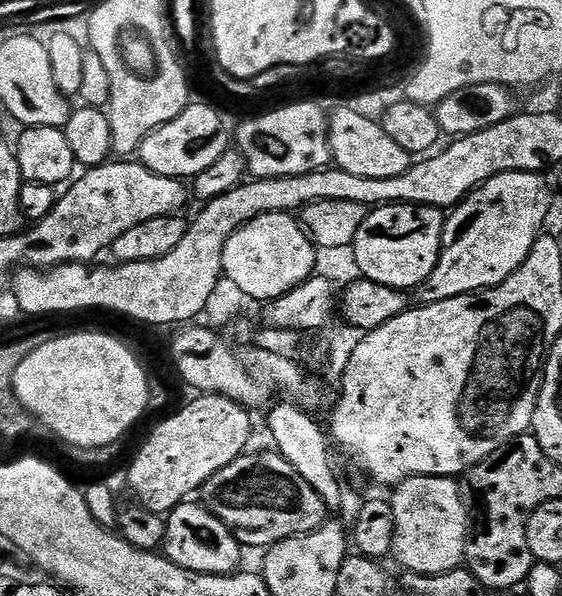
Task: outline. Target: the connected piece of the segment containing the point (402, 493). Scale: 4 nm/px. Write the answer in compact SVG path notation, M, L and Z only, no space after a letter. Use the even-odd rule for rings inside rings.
M410 477L393 486L394 497L389 498L394 516L393 560L398 560L408 573L423 573L435 577L441 573L450 573L463 564L466 556L464 503L459 482L452 477Z

